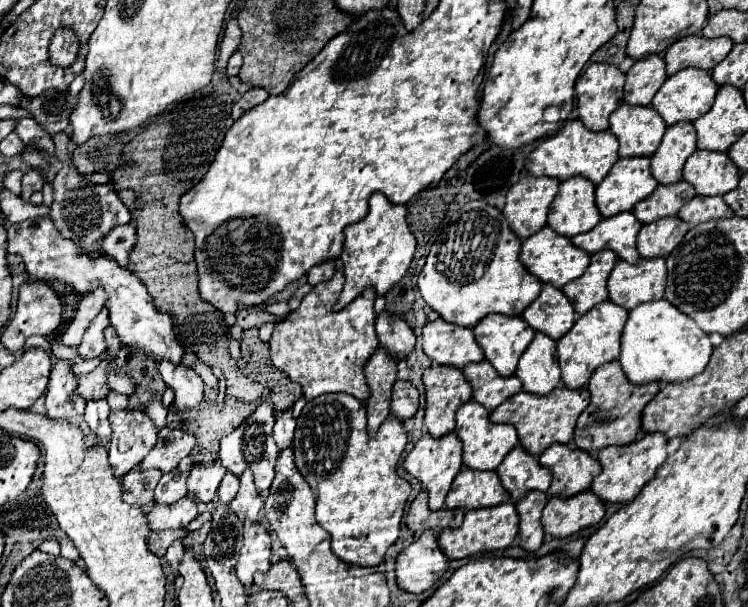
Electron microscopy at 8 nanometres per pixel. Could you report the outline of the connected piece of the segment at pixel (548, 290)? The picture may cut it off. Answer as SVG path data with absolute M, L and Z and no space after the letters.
M544 284L540 296L524 310L522 318L534 332L542 332L552 340L558 340L574 326L578 314L562 290L552 288L552 284Z

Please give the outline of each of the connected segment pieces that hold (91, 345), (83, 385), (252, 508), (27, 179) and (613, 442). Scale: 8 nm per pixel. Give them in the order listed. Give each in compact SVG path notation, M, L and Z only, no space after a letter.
M104 308L104 310L90 322L90 326L88 326L86 332L84 332L84 340L82 340L82 344L78 346L78 354L80 354L84 360L98 358L100 354L106 352L106 342L104 342L104 328L106 328L106 326L110 326L108 308Z
M102 362L94 372L86 374L86 376L78 376L76 392L80 392L80 396L84 396L86 400L90 400L90 398L106 398L110 394L110 388L106 386L108 370L112 370L110 362Z
M246 468L240 476L240 490L230 502L230 508L232 512L236 512L236 516L240 516L240 520L258 520L258 512L262 510L262 506L264 500L254 486L252 470Z
M30 170L24 174L24 180L22 180L22 200L28 200L32 196L32 192L36 190L42 190L46 182L46 176L42 170Z
M620 362L602 364L588 382L590 392L590 406L586 412L580 414L576 432L574 432L574 446L596 456L598 450L606 446L626 446L638 438L640 424L642 424L642 410L644 406L658 394L658 384L646 384L644 388L636 388L636 384L628 384Z

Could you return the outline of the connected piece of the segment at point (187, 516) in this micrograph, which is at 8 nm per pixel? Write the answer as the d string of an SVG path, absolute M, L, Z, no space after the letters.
M190 496L180 498L176 504L158 504L154 502L152 510L146 514L148 526L152 532L184 528L196 518L196 502Z

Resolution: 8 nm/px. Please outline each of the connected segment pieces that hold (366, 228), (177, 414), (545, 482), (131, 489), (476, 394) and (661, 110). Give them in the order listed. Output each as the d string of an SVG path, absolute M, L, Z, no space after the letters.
M376 192L370 198L370 212L364 220L346 226L344 228L344 250L340 254L344 262L344 290L340 294L340 302L336 302L336 310L342 310L348 306L358 294L362 294L366 288L376 288L378 294L386 294L408 270L414 250L416 250L416 240L408 228L406 222L406 206L402 204L392 204L384 194Z
M204 388L204 400L196 408L176 410L174 404L168 408L168 422L170 422L170 418L184 418L184 422L182 422L184 430L188 430L196 436L196 448L192 450L192 458L196 464L212 464L218 454L220 438L230 434L248 416L250 414L238 414L238 410L206 410L206 388Z
M520 446L502 460L496 474L504 490L510 494L512 502L522 500L532 490L546 492L552 480L548 468L540 468L540 464L536 464L536 458L526 454L526 450L520 450Z
M140 466L132 468L124 478L124 502L136 504L136 506L146 506L154 502L154 488L160 480L162 472L156 468L146 468L142 470Z
M486 360L480 364L468 364L468 368L464 368L462 374L472 386L472 400L482 404L490 412L498 404L522 390L522 384L516 376L500 378L498 372L492 366L488 366Z
M686 68L686 70L676 72L676 76L670 76L664 82L664 86L656 92L656 96L652 100L652 108L664 118L666 126L672 126L682 120L694 122L696 118L700 118L702 114L706 114L712 108L716 92L718 92L718 86L712 84L710 74L700 72L700 68Z

